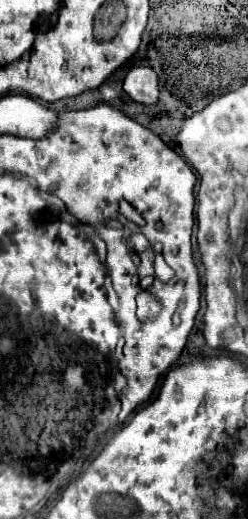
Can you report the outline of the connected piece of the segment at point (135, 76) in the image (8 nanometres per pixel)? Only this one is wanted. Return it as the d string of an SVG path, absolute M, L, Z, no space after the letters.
M145 65L131 67L123 79L123 91L137 103L153 105L159 97L157 73Z

